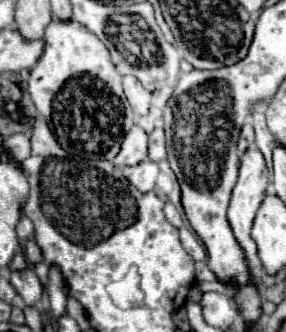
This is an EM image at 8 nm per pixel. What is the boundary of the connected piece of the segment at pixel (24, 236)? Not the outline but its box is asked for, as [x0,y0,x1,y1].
[17,215,35,241]

